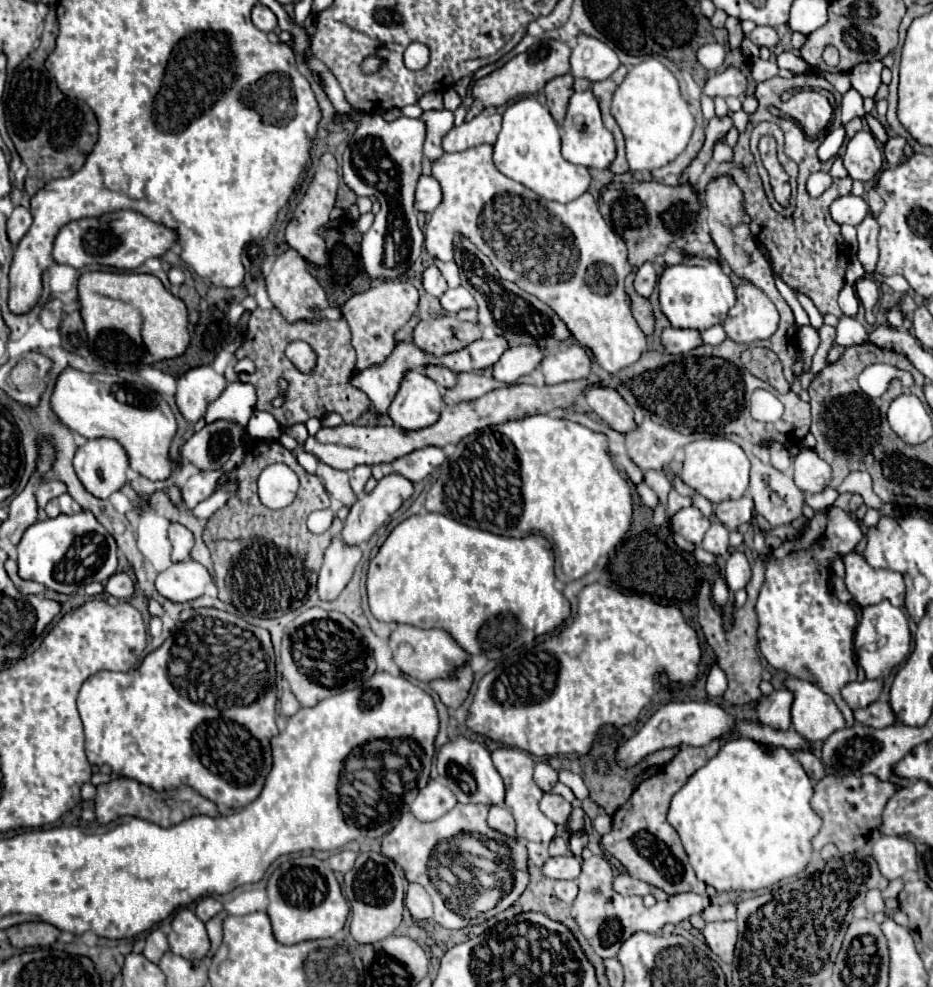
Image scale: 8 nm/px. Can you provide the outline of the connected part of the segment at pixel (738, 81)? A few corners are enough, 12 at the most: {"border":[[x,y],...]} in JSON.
{"border":[[737,68],[717,72],[703,86],[709,98],[743,96],[745,76]]}

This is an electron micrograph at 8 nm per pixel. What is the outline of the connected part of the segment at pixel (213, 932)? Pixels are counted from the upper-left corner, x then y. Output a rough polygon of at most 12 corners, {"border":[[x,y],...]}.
{"border":[[219,912],[207,922],[207,934],[211,940],[211,950],[207,960],[215,956],[221,946],[223,930],[221,922],[227,912]]}

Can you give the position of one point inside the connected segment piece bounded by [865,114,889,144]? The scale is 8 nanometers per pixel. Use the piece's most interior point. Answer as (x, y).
(877, 130)

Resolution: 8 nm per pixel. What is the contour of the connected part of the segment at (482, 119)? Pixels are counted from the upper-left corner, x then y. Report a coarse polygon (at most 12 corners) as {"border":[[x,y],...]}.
{"border":[[481,112],[451,128],[443,150],[495,144],[501,114]]}

